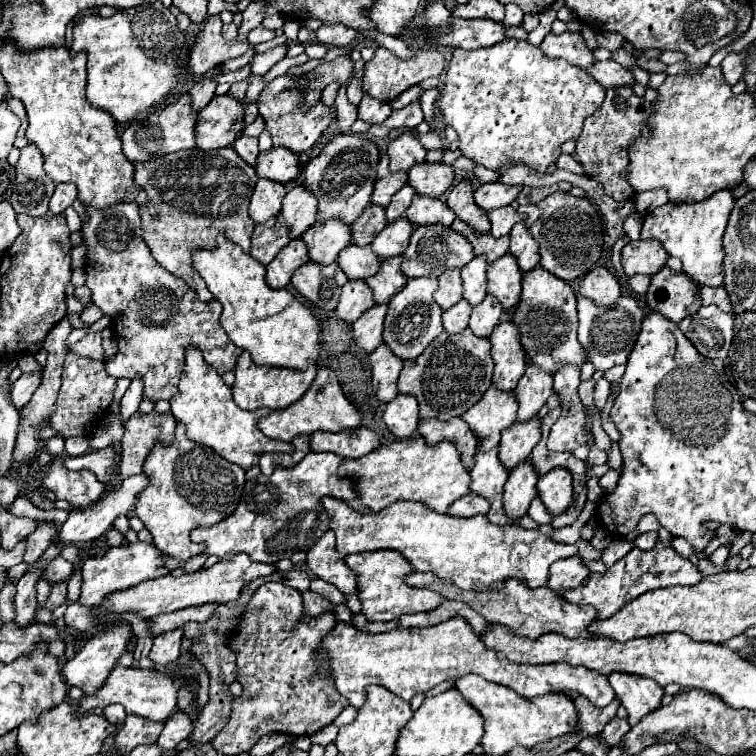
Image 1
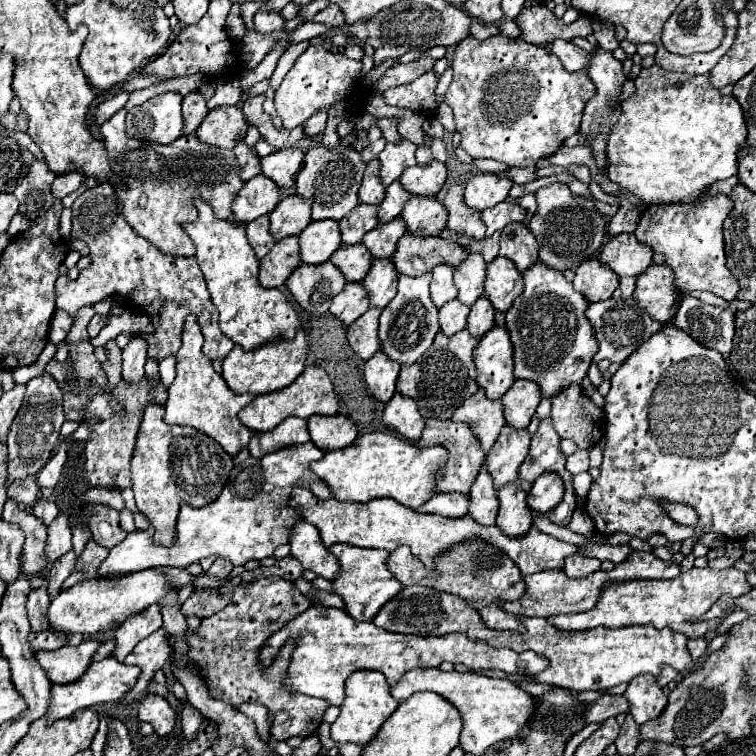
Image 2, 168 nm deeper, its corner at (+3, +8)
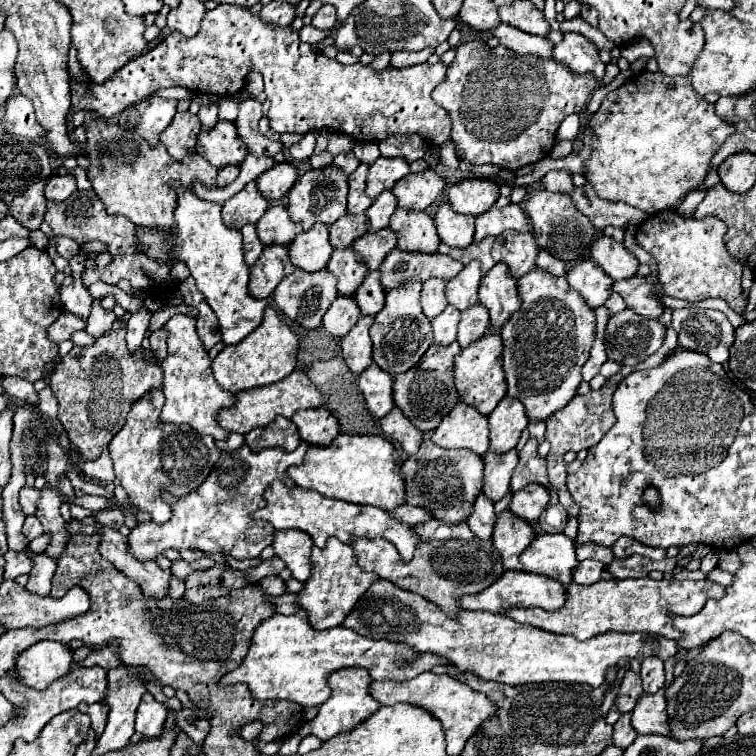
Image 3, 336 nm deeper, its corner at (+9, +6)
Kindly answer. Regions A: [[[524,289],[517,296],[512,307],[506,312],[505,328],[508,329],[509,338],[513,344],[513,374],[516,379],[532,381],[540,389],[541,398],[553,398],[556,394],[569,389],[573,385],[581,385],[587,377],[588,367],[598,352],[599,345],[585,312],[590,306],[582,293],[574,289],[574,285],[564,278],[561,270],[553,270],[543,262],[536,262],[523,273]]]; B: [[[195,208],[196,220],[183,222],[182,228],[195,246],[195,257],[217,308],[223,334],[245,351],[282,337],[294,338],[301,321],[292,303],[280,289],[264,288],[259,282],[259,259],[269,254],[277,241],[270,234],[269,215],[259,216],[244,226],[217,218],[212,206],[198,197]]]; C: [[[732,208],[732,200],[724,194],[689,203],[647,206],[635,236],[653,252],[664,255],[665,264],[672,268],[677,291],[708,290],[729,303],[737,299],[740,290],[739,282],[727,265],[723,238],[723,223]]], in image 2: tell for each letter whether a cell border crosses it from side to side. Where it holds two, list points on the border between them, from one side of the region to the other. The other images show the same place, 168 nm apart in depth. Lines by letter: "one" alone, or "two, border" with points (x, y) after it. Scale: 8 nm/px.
A: one
B: two, border (244, 226), (249, 245), (258, 259)
C: one

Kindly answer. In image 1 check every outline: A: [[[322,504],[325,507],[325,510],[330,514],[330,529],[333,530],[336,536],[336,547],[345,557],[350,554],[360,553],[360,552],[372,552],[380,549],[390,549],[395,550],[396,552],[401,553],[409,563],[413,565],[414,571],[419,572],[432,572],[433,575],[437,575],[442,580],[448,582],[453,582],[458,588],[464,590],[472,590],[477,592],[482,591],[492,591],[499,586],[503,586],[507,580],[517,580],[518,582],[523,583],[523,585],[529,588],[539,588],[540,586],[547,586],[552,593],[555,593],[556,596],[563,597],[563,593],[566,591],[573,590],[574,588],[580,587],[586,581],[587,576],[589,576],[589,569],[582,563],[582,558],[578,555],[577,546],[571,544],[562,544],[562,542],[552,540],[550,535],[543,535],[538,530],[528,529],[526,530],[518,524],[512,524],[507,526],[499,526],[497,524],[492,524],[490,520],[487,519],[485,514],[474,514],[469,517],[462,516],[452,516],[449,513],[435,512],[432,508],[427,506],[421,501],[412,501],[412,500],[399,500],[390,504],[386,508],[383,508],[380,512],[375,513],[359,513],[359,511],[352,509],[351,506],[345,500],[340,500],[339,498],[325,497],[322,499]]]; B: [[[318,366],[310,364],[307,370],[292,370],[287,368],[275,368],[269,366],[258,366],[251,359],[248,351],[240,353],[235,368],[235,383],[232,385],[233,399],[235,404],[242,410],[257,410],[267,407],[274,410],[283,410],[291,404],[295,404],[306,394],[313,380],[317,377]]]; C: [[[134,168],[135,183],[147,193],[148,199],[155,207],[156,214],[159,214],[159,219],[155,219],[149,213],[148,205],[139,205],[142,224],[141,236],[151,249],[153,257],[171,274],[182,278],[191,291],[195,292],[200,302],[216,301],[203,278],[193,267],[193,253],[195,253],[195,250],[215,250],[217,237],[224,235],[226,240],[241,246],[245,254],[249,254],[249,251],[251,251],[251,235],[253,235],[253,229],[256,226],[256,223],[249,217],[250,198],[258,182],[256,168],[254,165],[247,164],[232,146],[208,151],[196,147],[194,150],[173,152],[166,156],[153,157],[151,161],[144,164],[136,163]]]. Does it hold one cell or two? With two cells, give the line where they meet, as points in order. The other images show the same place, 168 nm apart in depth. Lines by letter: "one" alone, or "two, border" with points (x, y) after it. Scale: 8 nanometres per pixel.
A: two, border (577, 555), (557, 559), (548, 568), (546, 585)
B: one
C: one

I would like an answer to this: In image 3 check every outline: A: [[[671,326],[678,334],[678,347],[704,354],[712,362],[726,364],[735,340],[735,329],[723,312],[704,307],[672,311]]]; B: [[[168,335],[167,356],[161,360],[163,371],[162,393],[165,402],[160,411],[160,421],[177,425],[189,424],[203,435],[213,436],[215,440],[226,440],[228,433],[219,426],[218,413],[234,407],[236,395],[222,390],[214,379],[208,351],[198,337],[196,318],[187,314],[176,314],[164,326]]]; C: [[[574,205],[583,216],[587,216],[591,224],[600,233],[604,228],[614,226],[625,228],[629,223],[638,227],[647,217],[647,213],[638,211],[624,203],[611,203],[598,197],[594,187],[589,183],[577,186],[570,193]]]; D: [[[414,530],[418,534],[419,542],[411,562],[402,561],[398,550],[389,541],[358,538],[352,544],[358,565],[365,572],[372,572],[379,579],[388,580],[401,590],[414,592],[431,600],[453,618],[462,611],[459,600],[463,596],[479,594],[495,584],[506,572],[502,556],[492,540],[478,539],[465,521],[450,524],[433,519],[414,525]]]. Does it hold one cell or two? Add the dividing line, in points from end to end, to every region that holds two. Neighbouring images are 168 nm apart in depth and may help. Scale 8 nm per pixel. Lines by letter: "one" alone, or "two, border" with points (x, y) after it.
A: one
B: one
C: one
D: one

